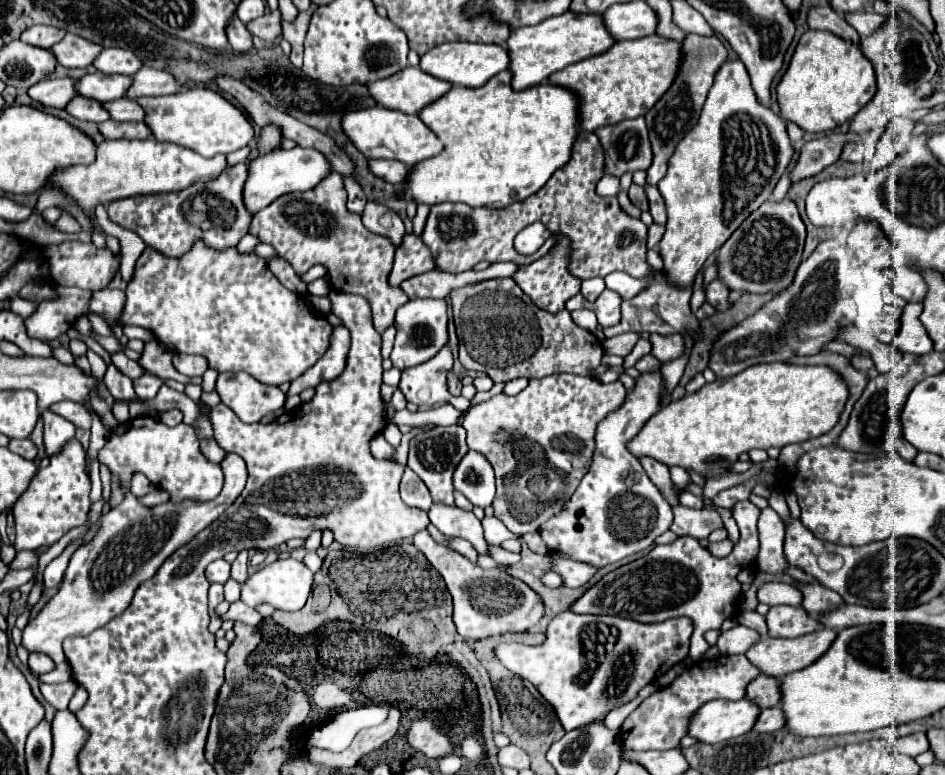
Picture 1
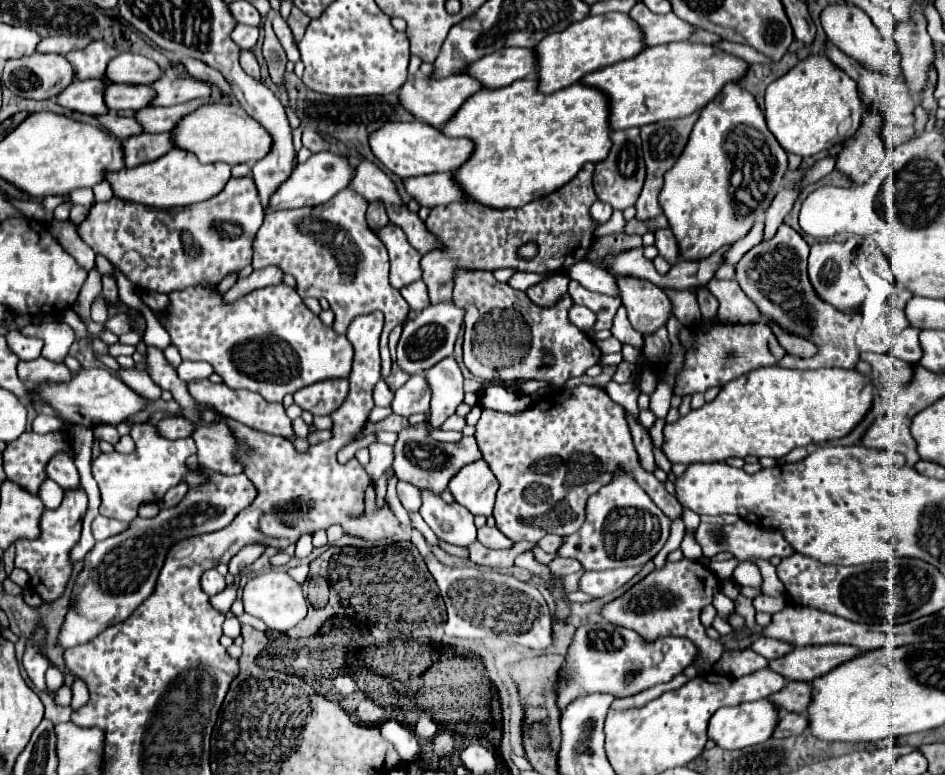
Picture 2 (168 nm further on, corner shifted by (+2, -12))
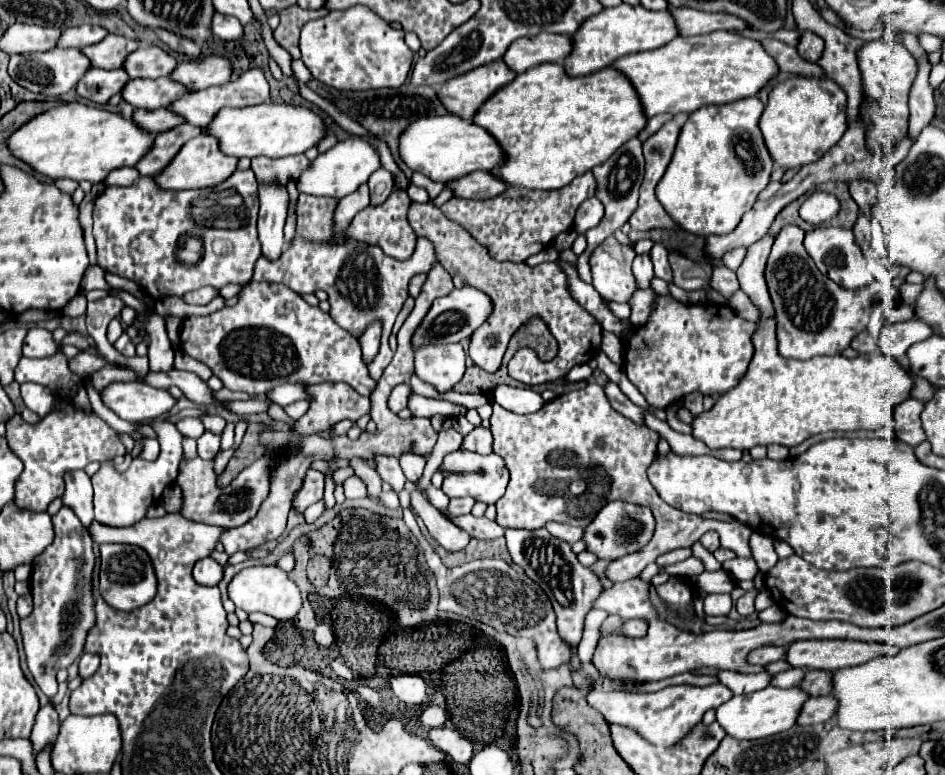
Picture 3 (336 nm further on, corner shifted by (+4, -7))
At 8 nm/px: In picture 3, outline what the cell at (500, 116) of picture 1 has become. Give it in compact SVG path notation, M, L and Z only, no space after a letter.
M544 62L518 74L514 82L482 104L482 110L474 116L474 122L488 128L506 152L506 164L492 174L504 178L510 186L524 186L530 190L556 190L570 184L576 176L606 162L620 146L636 138L646 128L646 120L638 92L620 70L610 66L588 76L568 76L564 66L554 62Z

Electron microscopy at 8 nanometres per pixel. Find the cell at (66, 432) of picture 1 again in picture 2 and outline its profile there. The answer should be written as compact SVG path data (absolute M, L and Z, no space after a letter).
M58 451L46 465L46 475L54 479L62 489L72 489L78 487L80 477L72 459L72 453L68 451Z

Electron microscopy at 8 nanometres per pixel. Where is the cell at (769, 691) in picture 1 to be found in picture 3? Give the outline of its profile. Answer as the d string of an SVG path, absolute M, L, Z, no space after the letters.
M808 670L800 688L810 692L810 696L826 696L832 692L832 672L826 670Z

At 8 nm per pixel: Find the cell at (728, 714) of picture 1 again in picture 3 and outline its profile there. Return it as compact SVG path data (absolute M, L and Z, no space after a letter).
M766 686L764 690L746 694L746 696L732 696L728 702L716 708L716 720L720 726L734 738L738 740L756 740L756 738L766 738L778 732L784 732L792 728L798 720L798 714L808 700L808 692L804 692L800 686L792 688L776 688L776 686Z

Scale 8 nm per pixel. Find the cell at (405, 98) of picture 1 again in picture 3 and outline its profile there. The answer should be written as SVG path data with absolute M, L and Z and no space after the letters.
M500 58L482 68L476 68L474 72L468 72L466 76L448 80L442 84L442 88L436 88L436 92L442 96L442 104L446 104L452 114L472 120L478 108L514 78L516 72L510 70Z

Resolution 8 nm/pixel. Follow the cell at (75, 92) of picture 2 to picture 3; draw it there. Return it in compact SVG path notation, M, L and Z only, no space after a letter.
M90 68L90 72L86 72L86 78L82 78L78 82L76 94L82 98L88 98L90 102L106 104L110 100L110 96L122 92L122 88L126 86L128 80L130 80L130 76L126 74L124 68L120 68L120 70Z

